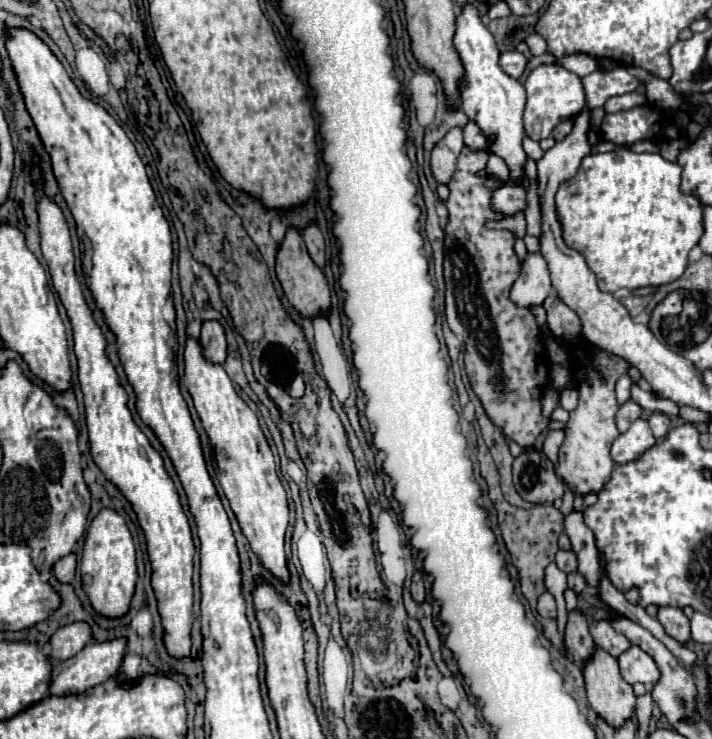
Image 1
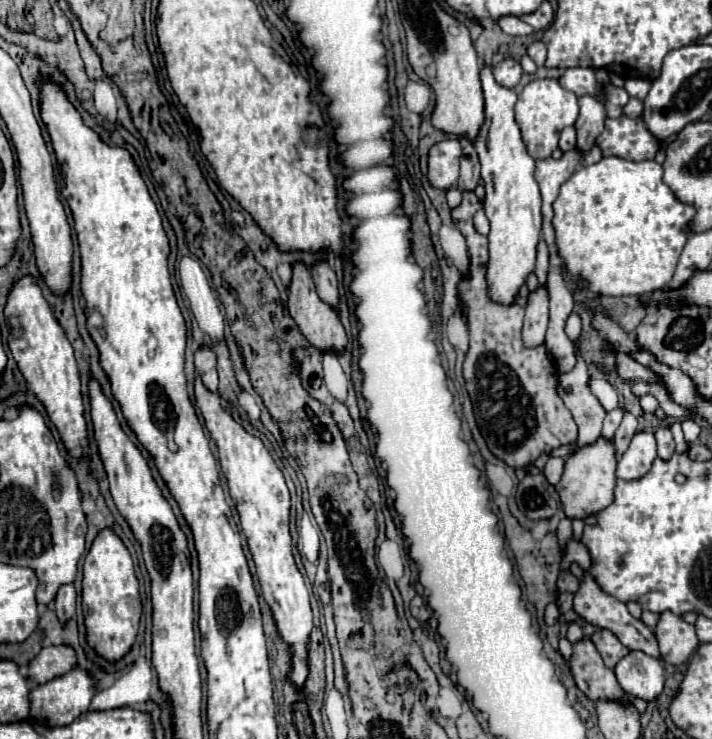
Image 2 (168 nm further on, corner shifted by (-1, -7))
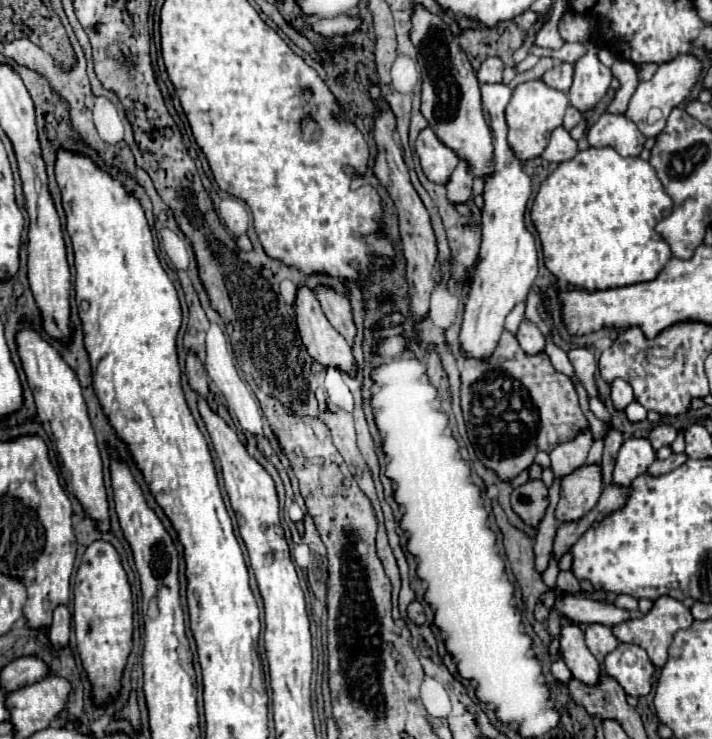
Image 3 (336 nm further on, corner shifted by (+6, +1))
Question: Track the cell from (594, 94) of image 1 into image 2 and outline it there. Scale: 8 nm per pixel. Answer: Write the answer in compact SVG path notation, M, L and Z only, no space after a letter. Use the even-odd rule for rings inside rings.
M572 67L566 69L564 75L558 79L560 85L572 93L580 95L598 95L598 81L594 77L594 69L590 67Z

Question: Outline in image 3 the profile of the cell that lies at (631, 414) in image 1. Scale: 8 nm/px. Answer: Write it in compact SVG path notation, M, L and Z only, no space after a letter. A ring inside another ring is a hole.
M611 427L607 437L605 437L605 451L603 451L603 461L601 461L601 469L603 469L603 481L605 483L611 483L611 471L615 467L615 457L617 457L617 451L621 447L621 431Z

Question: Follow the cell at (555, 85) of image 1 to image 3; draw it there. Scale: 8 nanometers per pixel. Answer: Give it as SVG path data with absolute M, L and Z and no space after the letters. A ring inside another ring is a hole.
M541 79L525 81L525 83L515 87L513 97L511 97L511 101L505 109L505 119L507 119L507 125L509 125L507 141L513 149L513 153L521 161L539 157L545 151L545 147L549 143L549 135L551 135L553 129L557 129L561 125L567 105L569 105L567 93L563 93L559 89L553 89L553 87L547 87Z

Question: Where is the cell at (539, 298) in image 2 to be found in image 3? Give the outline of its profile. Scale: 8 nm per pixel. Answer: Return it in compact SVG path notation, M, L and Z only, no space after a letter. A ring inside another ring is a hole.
M523 319L521 325L519 325L519 331L517 331L517 341L521 345L521 349L529 355L535 355L535 353L541 353L545 349L545 337L543 333L539 331L539 327L529 321L529 319Z

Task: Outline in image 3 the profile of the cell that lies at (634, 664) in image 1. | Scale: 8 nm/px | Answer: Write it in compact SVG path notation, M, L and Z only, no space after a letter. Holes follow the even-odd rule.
M619 643L619 647L605 657L605 673L633 697L649 695L655 685L655 665L639 645Z

